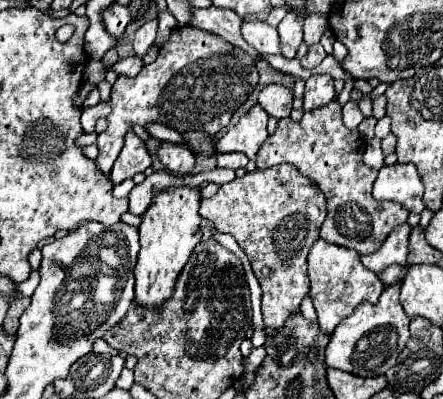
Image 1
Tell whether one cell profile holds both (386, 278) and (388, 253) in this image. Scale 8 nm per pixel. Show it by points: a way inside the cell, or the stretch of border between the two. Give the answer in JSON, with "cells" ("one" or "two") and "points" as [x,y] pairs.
{"cells":"two","points":[[378,274],[380,272],[383,272],[388,266],[392,264],[401,265],[401,267],[407,267],[408,265]]}

